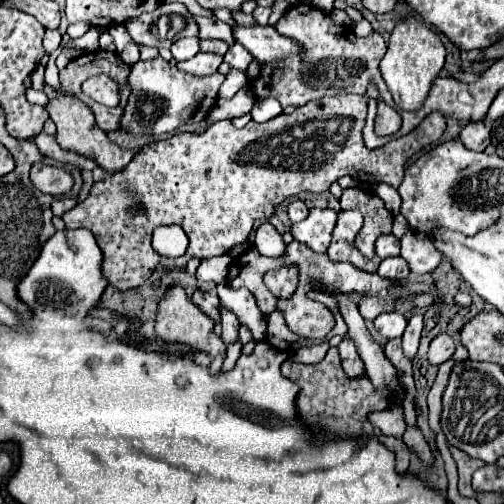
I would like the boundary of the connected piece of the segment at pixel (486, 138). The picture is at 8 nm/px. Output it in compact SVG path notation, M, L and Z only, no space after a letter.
M474 121L460 131L460 139L468 149L484 151L490 145L490 129L484 125L484 121Z

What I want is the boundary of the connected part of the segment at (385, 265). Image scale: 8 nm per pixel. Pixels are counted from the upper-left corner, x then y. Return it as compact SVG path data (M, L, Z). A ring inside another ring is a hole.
M386 257L380 261L376 273L384 279L402 279L404 281L410 275L410 267L406 265L406 261L402 261L402 257Z

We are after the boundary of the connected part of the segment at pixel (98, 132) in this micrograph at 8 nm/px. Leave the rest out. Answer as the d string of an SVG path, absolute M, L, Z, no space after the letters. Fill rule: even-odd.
M64 95L58 97L58 99L52 99L46 107L46 111L50 113L52 121L56 123L56 141L62 149L66 151L74 151L82 157L88 157L88 159L94 159L98 163L100 169L104 171L110 171L110 173L120 173L130 163L132 159L132 153L136 153L138 149L132 149L132 151L124 151L120 149L118 145L114 145L106 133L102 129L98 129L98 125L94 123L94 115L90 113L88 107L84 107L80 101L74 101L74 97L70 95Z

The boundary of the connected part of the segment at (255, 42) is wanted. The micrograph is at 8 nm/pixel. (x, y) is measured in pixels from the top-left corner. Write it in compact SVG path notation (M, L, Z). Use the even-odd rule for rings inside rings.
M272 25L234 27L234 39L244 45L258 63L274 63L292 55L302 55L304 49L296 39L280 35Z

